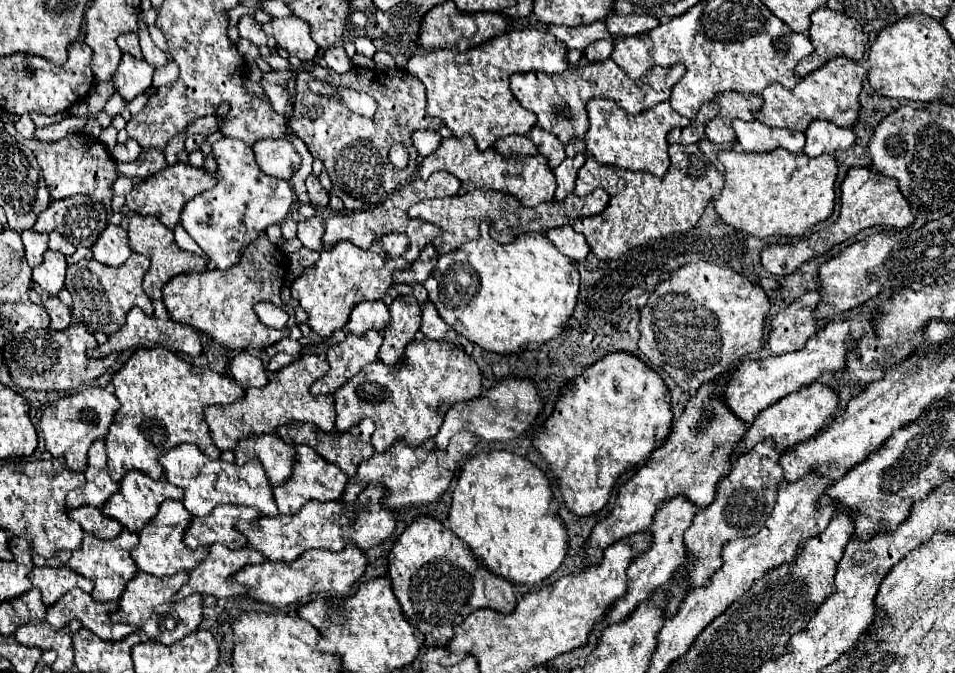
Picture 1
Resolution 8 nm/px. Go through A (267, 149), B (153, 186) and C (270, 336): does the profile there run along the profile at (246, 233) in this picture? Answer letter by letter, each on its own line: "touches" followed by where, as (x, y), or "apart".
A: touches (262, 170)
B: touches (196, 196)
C: touches (240, 257)

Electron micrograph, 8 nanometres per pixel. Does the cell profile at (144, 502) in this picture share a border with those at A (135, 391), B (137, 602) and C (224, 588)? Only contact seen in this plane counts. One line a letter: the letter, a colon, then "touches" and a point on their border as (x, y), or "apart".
A: touches (142, 472)
B: apart
C: apart

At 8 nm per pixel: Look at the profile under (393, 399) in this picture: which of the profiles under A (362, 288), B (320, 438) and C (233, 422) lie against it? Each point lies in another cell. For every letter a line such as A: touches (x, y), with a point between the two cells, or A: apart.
A: apart
B: touches (357, 424)
C: touches (335, 412)

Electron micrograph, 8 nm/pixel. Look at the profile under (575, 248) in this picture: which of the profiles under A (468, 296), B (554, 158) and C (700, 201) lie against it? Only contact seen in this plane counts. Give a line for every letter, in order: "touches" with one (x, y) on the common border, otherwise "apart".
A: touches (558, 249)
B: apart
C: touches (584, 237)

